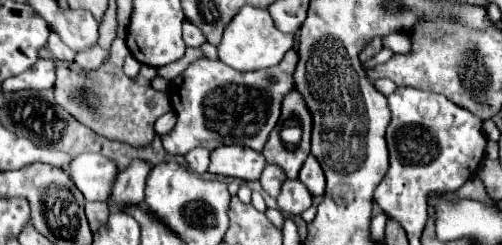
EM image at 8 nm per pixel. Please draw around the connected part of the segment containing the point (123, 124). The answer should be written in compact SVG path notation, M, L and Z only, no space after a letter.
M48 45L38 51L38 57L50 59L56 65L56 83L54 83L54 101L62 105L76 121L92 129L96 135L128 143L132 147L144 147L154 141L154 121L170 111L168 95L162 91L154 91L150 87L148 75L156 75L156 71L140 73L138 79L130 79L122 71L124 55L118 55L118 61L110 57L110 61L102 63L94 71L82 69L76 61L60 61L56 59Z

